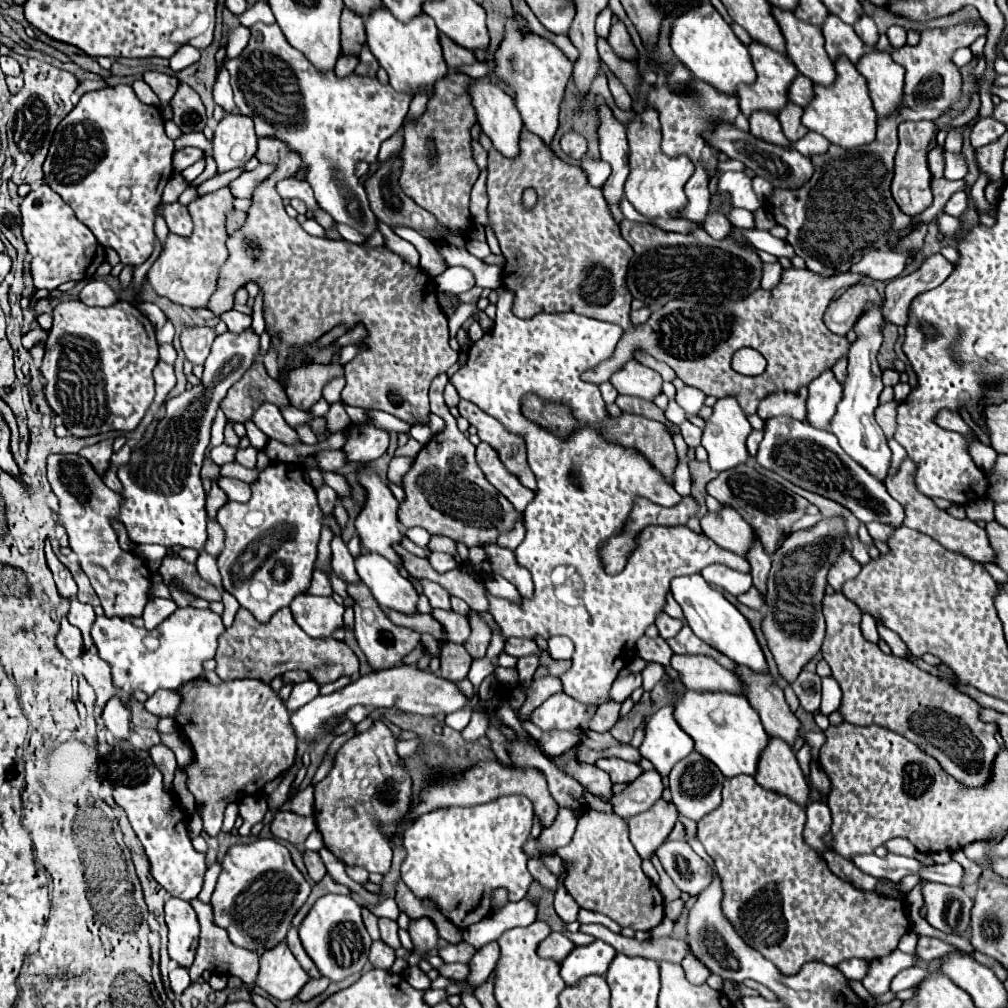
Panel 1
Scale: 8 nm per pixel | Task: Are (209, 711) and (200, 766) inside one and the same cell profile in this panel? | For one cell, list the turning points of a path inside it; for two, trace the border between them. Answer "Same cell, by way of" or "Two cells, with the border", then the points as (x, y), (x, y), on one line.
Same cell, by way of (210, 760)

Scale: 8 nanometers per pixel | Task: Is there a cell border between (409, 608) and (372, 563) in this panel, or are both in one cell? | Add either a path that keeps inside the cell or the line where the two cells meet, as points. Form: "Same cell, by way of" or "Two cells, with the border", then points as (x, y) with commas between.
Same cell, by way of (394, 587)

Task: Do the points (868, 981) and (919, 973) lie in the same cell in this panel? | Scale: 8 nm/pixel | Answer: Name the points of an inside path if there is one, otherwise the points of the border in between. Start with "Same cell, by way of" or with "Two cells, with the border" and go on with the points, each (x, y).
Two cells, with the border (888, 991), (890, 983), (893, 981), (893, 978), (897, 974), (899, 974), (899, 972), (902, 972), (907, 968), (912, 968), (913, 966), (920, 964)

